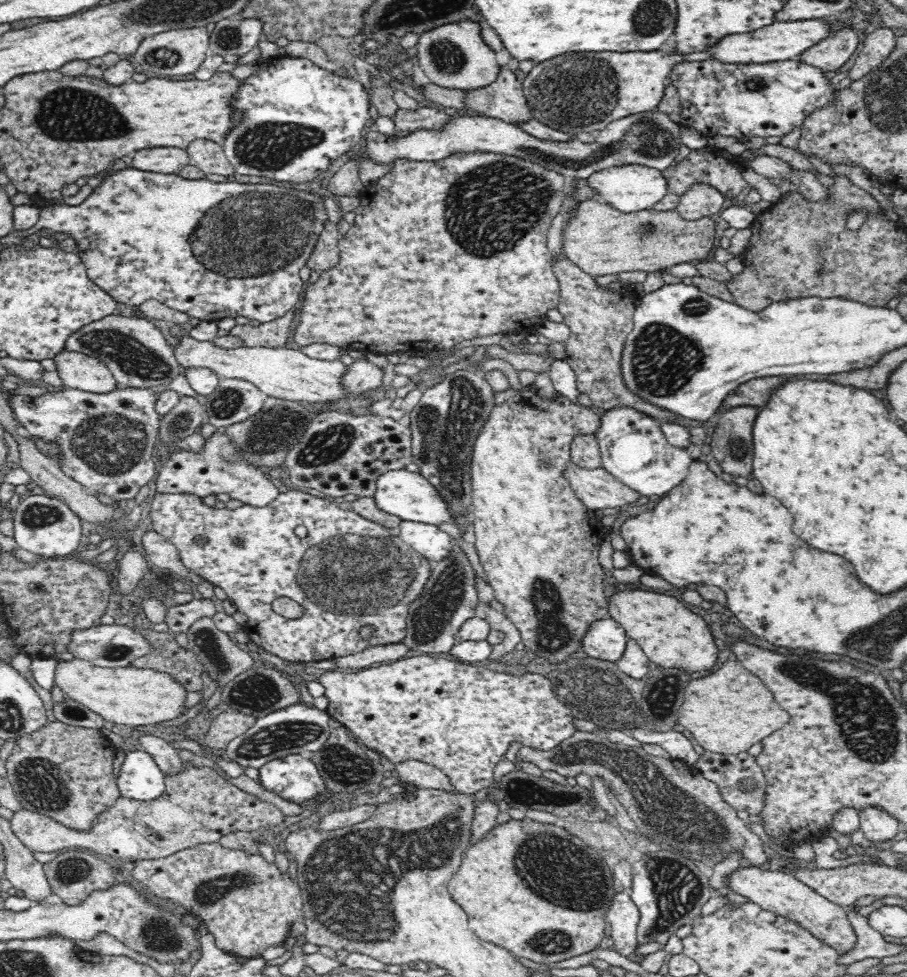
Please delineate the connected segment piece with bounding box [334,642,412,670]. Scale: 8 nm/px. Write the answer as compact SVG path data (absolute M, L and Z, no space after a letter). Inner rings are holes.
M402 642L396 644L382 644L382 646L369 646L366 650L350 656L335 657L335 662L341 670L347 668L364 669L376 662L387 660L397 661L412 654L411 648Z

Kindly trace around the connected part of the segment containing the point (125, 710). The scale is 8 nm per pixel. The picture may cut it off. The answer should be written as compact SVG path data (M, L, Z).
M82 659L60 661L56 665L55 683L66 697L88 707L104 720L130 727L157 725L186 714L188 689L171 674L154 669L134 667L116 668L94 666Z

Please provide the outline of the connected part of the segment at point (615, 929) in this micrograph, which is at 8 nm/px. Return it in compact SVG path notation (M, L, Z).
M629 892L615 893L605 918L610 922L615 949L622 956L630 956L638 946L637 924L640 911L630 899Z

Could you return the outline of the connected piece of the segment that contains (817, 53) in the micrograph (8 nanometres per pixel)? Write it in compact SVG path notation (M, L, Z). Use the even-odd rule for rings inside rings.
M851 15L838 19L826 19L830 34L798 54L795 60L808 63L810 66L818 67L822 72L838 70L845 62L852 58L856 52L860 40L856 29L850 23Z

